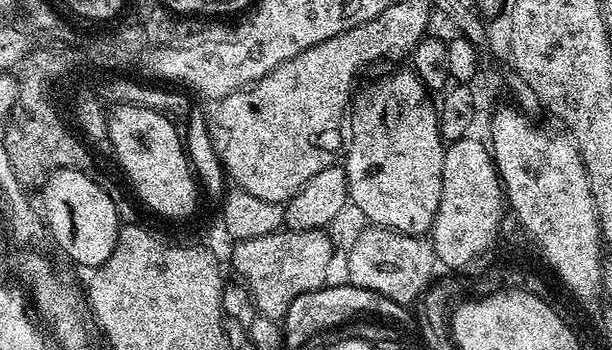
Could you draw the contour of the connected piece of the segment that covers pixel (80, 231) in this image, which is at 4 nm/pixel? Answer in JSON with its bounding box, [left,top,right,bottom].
[42,169,122,270]

